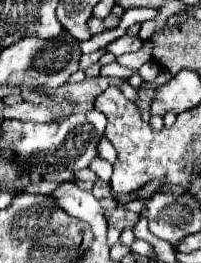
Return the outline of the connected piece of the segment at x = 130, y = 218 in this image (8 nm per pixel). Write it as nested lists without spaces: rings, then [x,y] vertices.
[[[115,207],[115,209],[103,209],[103,215],[107,215],[107,225],[109,227],[115,227],[119,231],[125,231],[125,229],[133,229],[139,221],[139,213],[131,213],[131,211],[125,211],[121,207]]]

